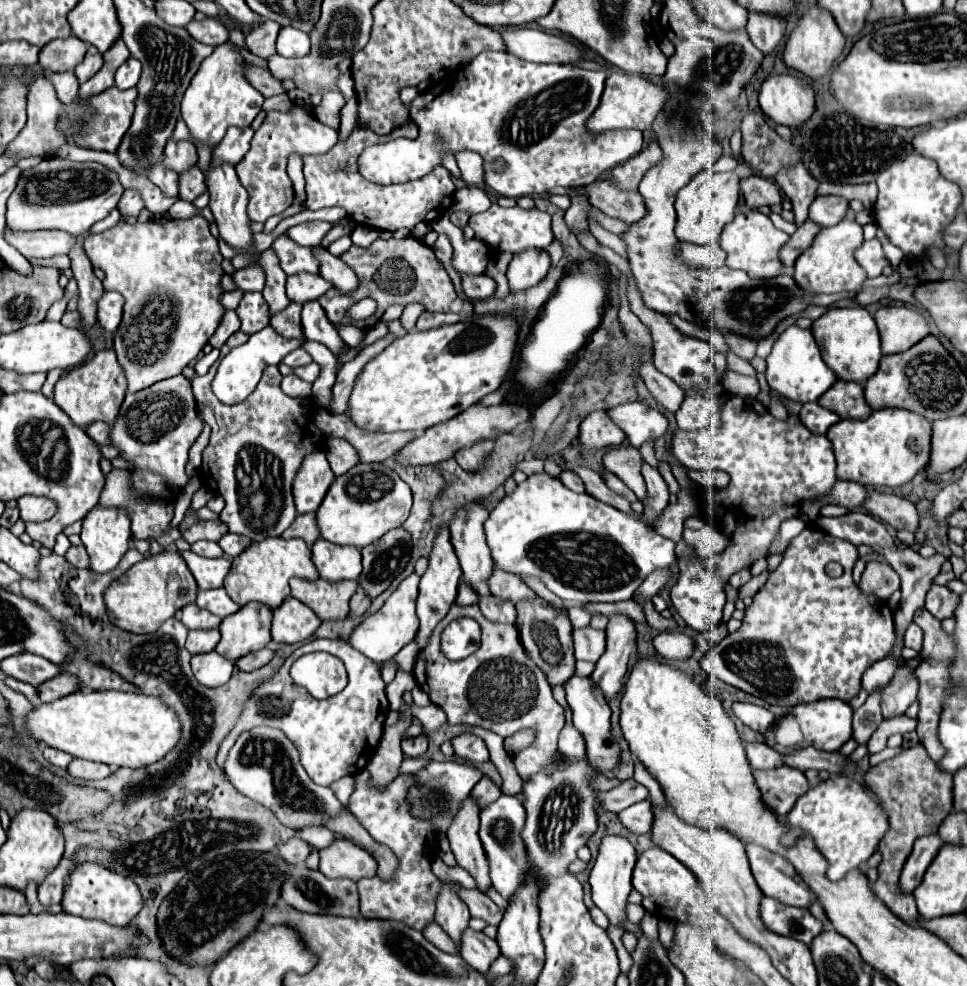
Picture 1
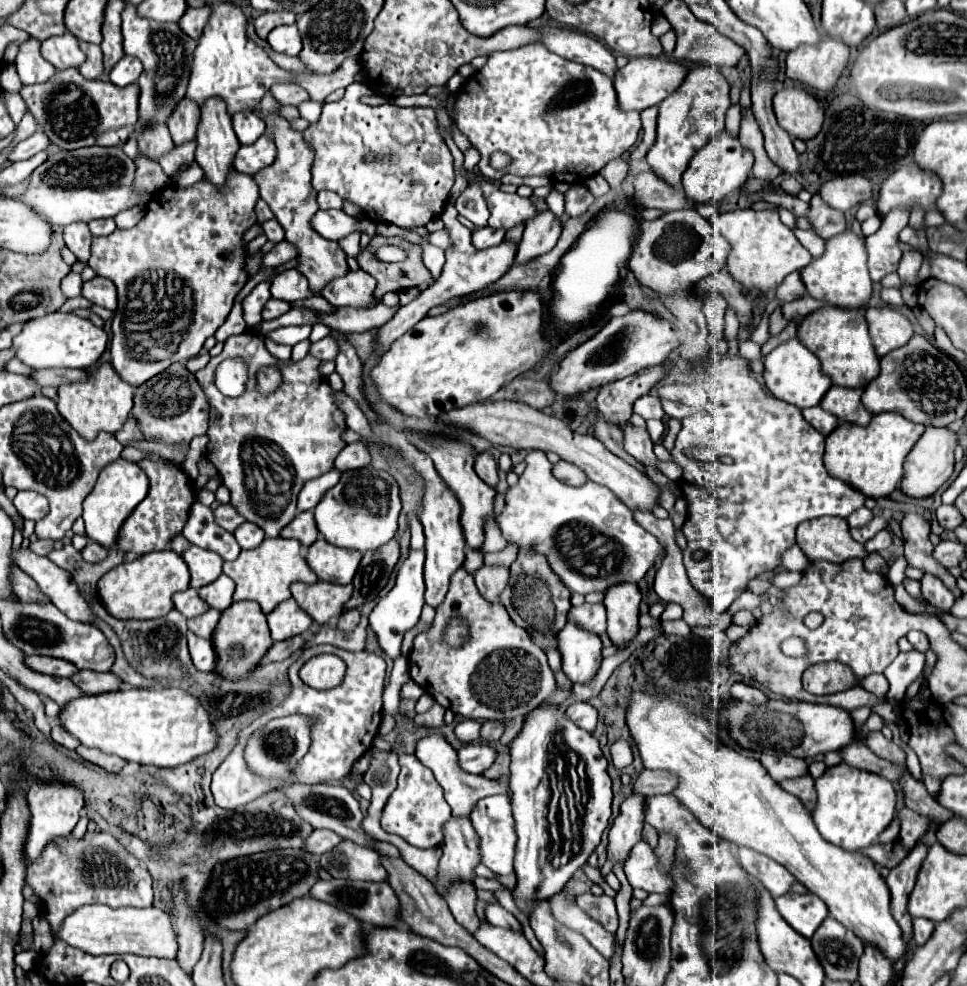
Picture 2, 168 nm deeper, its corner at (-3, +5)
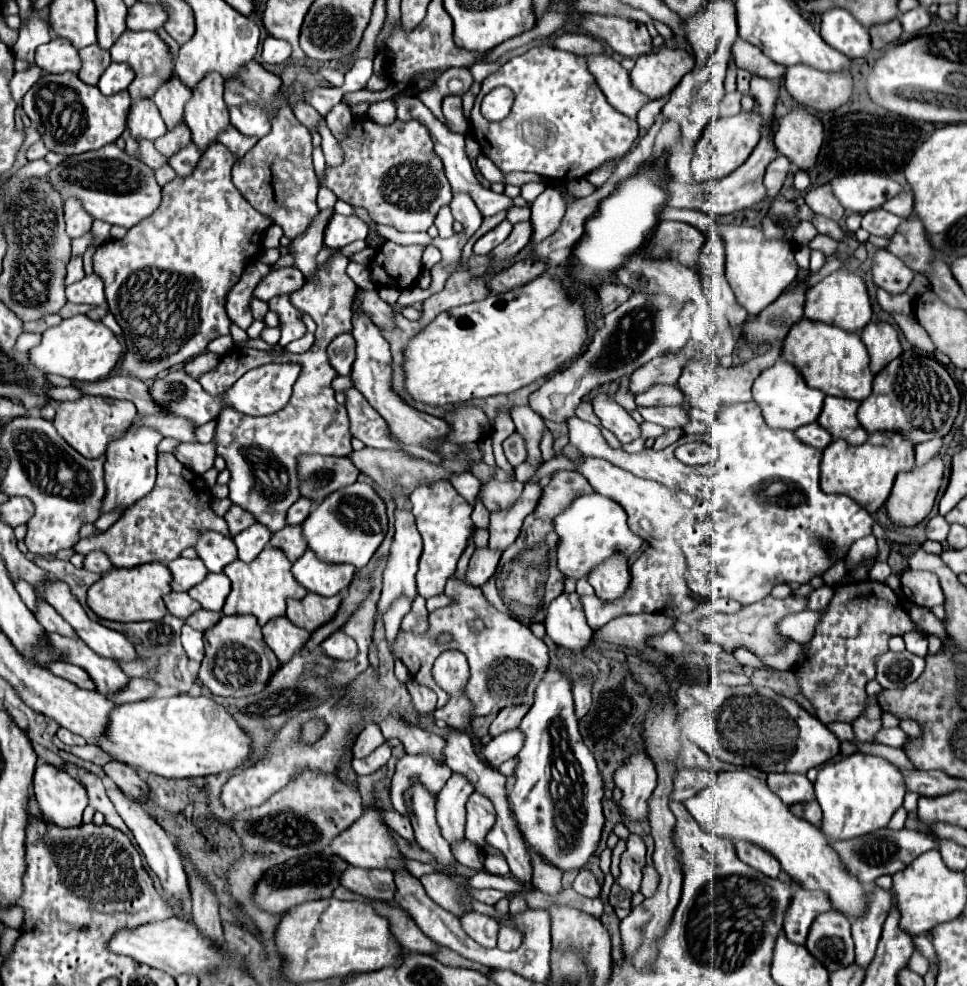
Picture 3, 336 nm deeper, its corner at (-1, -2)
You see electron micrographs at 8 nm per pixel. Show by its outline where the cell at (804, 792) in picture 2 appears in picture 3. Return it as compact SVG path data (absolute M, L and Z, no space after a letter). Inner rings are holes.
M807 802L807 804L793 804L789 808L797 818L803 818L807 822L811 822L813 826L819 828L819 822L823 820L821 818L821 810L819 810L819 804L817 802Z

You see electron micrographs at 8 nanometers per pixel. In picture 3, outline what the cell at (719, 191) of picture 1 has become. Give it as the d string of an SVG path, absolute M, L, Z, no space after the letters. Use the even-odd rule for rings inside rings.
M757 108L751 112L741 110L737 116L727 116L727 118L717 118L707 124L707 130L703 130L703 136L699 138L695 146L695 156L691 160L691 174L695 182L705 182L709 178L723 178L731 174L735 168L739 168L753 148L757 146L761 138L761 128L763 128L763 116L759 114Z

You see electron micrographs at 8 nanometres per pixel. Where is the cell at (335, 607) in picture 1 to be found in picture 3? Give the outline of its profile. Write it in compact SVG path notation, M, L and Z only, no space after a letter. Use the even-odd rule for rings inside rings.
M307 594L303 600L287 600L287 618L307 632L315 632L327 624L341 606L341 596L323 598L319 594Z

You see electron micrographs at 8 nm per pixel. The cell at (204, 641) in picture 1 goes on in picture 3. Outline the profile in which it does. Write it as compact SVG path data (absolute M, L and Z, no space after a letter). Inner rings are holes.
M199 608L199 610L197 610L195 614L191 614L185 622L187 622L189 626L193 626L195 630L205 632L205 630L211 628L213 624L217 624L221 616L223 616L223 614L215 614L215 612L211 612L211 610L203 610L203 608Z

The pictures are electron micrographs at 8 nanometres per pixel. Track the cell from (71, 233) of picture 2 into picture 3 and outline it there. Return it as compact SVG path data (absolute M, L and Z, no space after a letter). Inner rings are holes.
M67 198L65 202L65 222L67 222L67 234L71 238L83 236L85 232L91 230L91 216L79 206L79 202L75 202L75 198Z

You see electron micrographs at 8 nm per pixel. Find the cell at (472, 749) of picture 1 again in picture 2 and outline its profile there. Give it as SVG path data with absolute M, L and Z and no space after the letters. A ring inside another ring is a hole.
M485 721L481 725L481 741L483 743L491 743L491 741L497 741L503 733L503 723L499 721Z

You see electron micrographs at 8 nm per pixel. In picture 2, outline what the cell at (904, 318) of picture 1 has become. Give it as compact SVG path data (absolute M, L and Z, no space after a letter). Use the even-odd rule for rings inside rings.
M867 307L865 319L869 323L869 335L873 339L875 351L879 357L889 351L903 347L913 337L911 321L897 309L885 307Z

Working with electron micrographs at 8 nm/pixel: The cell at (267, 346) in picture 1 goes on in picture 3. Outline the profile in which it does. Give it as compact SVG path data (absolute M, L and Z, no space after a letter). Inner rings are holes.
M285 294L285 296L271 298L267 302L269 310L279 314L279 324L281 324L281 340L279 340L279 344L281 346L287 346L289 342L301 338L307 332L303 320L301 320L301 312L291 304L289 298L291 298L291 294Z

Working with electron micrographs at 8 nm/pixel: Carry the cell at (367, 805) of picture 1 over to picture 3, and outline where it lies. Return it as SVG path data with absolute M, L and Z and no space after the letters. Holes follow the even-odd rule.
M413 754L413 756L403 756L397 762L397 770L393 776L393 784L391 784L391 800L393 806L399 814L407 816L407 808L403 802L403 792L415 784L421 782L427 786L427 790L437 796L437 792L445 786L445 782L449 780L449 776L453 774L453 770L443 764L443 762L435 762L435 758L431 758L429 754Z

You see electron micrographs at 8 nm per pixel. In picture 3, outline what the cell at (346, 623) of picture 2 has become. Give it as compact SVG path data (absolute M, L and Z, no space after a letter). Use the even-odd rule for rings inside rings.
M341 630L333 632L327 640L323 640L323 650L329 658L335 660L351 660L357 656L357 644L353 638L349 638L347 634L343 634Z

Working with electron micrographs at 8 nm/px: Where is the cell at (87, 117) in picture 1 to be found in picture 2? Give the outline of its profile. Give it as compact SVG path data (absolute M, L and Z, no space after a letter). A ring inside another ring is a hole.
M65 69L47 83L21 87L19 93L51 143L61 149L79 149L91 145L121 147L137 127L139 91L137 83L117 87L111 81L87 81L77 69Z

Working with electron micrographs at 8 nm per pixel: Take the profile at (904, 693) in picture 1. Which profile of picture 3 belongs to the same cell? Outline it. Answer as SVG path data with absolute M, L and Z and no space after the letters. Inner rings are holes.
M887 650L887 654L879 656L879 662L875 662L875 666L877 666L875 678L883 688L903 688L923 672L925 658L915 656L909 650L903 652Z

